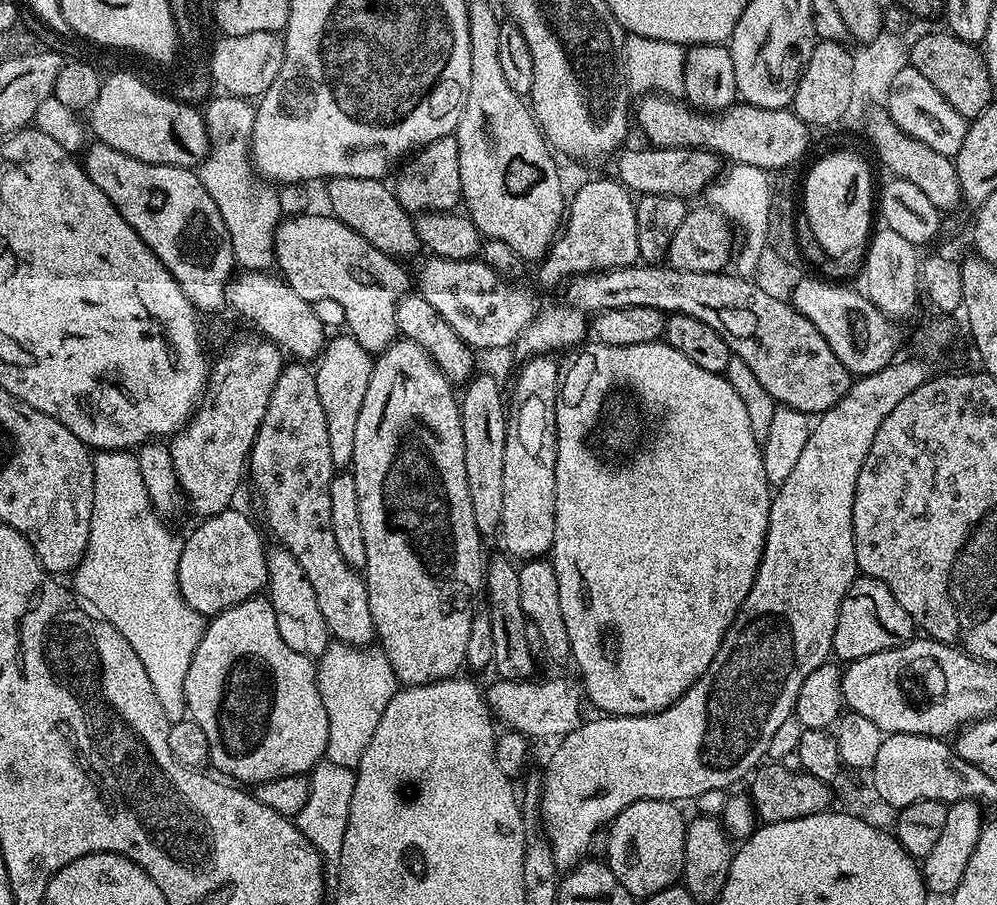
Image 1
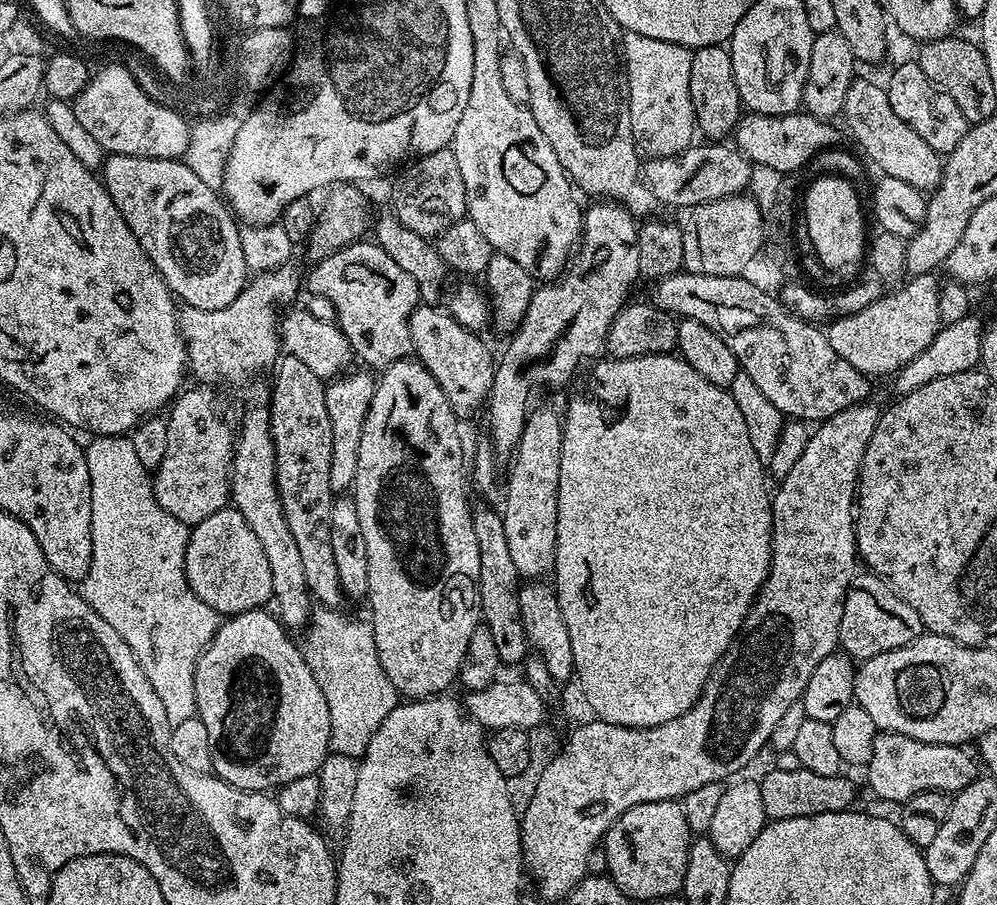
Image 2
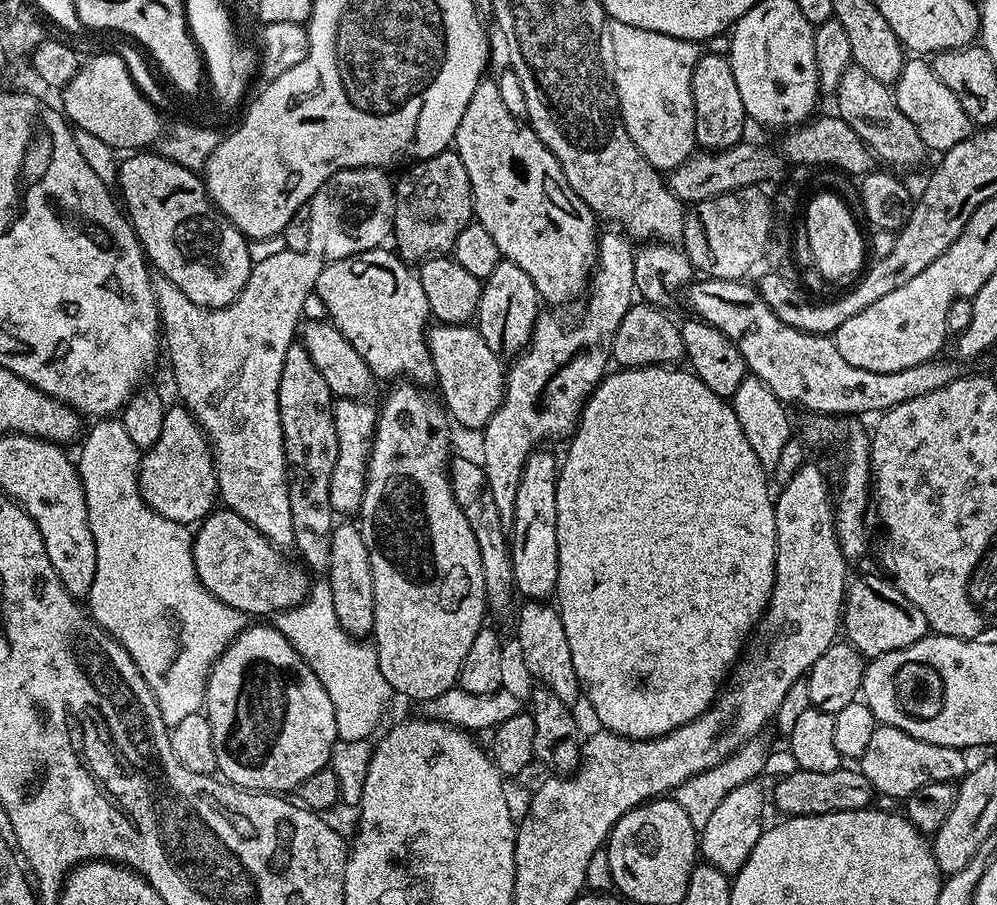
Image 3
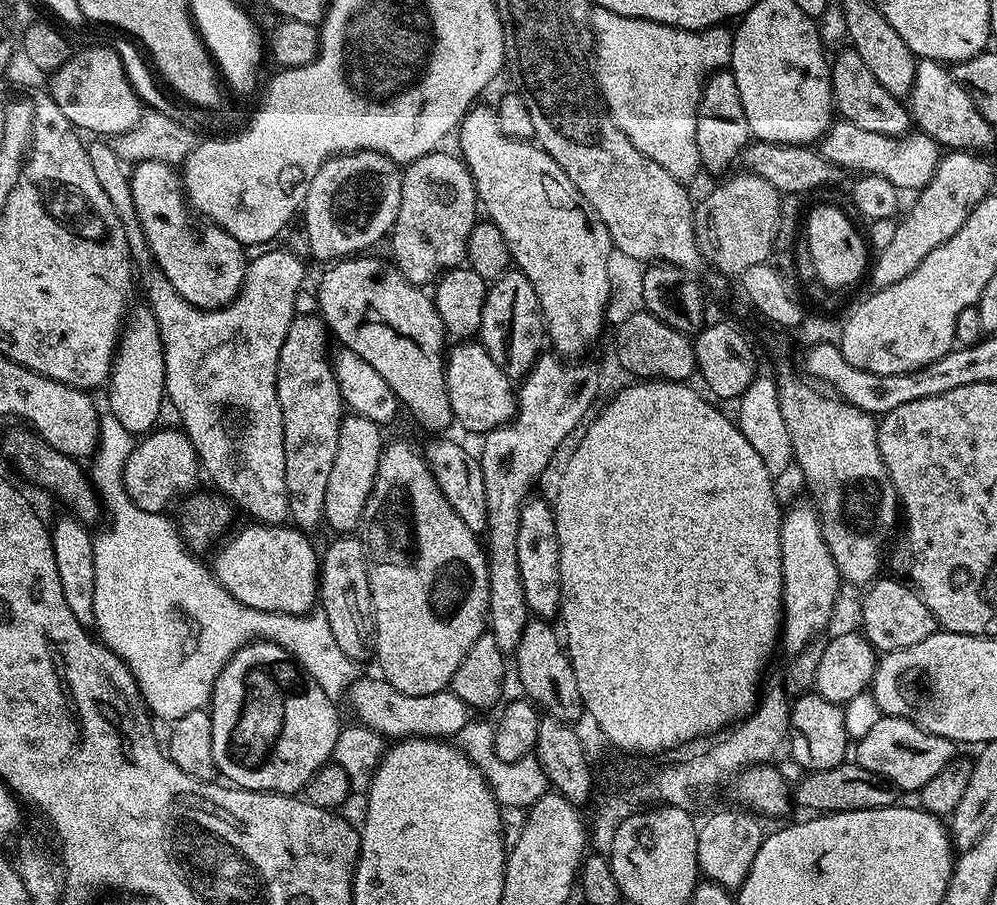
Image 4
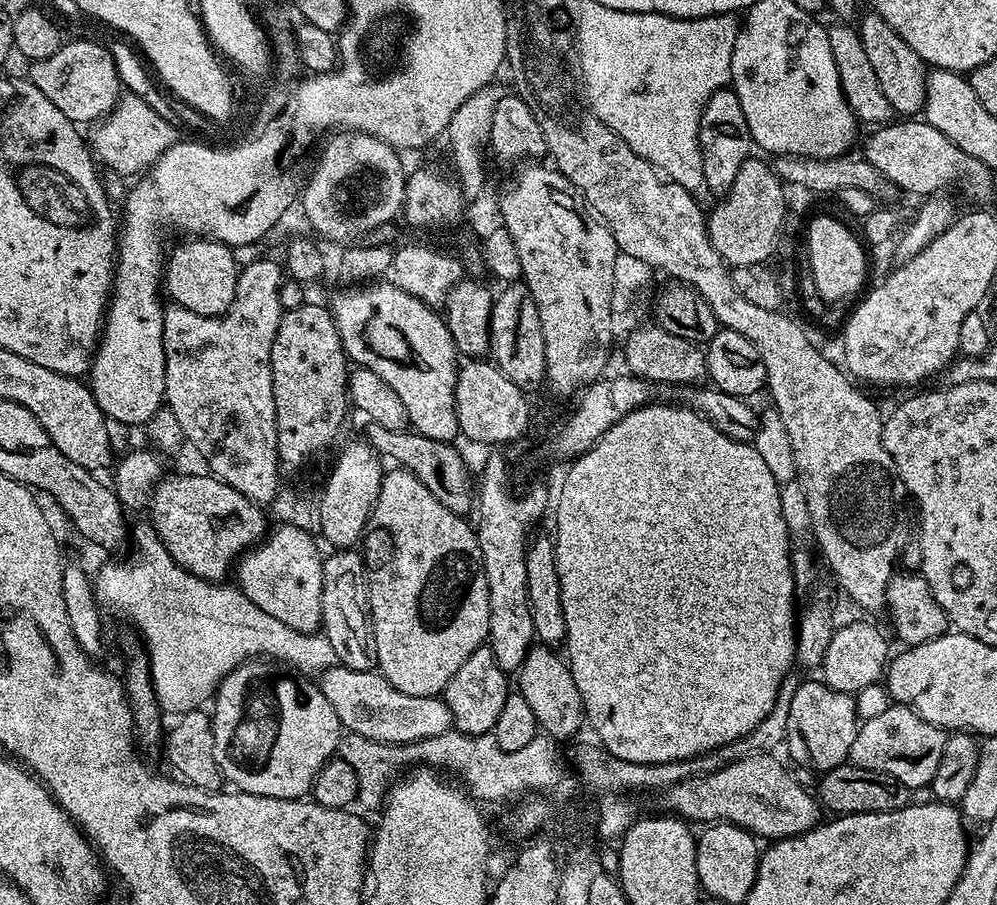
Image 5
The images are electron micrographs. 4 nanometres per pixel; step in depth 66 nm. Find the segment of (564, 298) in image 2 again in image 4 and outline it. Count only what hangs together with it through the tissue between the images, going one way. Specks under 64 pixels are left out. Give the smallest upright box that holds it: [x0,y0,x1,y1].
[478,354,600,654]

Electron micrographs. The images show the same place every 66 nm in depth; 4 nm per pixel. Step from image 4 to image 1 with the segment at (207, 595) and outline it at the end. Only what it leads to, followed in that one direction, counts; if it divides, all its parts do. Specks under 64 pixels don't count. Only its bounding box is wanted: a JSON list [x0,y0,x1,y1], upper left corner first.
[74,451,398,769]

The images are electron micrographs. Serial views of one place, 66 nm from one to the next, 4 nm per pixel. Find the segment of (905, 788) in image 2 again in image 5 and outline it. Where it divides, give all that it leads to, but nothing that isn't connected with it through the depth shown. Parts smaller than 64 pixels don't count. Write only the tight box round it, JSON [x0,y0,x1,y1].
[848,703,949,790]

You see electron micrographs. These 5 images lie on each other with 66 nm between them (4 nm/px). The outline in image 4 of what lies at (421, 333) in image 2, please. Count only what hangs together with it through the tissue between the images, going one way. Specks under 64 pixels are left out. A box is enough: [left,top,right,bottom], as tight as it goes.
[444,342,516,434]

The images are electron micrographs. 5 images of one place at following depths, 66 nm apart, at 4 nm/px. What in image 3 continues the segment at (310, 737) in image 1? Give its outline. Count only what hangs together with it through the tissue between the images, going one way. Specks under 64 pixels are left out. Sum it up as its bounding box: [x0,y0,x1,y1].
[204,622,338,794]

